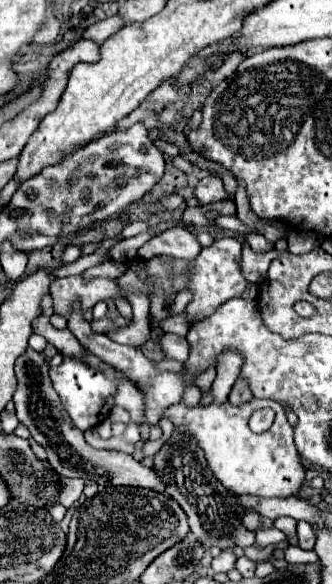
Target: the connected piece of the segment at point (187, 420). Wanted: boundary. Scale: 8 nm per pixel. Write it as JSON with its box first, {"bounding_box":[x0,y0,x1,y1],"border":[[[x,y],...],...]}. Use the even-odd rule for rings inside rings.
{"bounding_box":[162,399,304,497],"border":[[[250,399],[240,407],[232,405],[230,401],[222,405],[210,403],[208,407],[188,407],[186,403],[176,403],[170,405],[162,417],[170,419],[174,429],[182,429],[182,433],[196,439],[198,447],[204,451],[210,471],[226,489],[238,495],[250,493],[258,497],[292,497],[300,491],[304,483],[304,467],[294,445],[294,429],[288,423],[286,411],[280,403],[268,399]],[[262,407],[274,409],[276,419],[268,431],[256,435],[250,431],[248,419],[256,409]]]}

